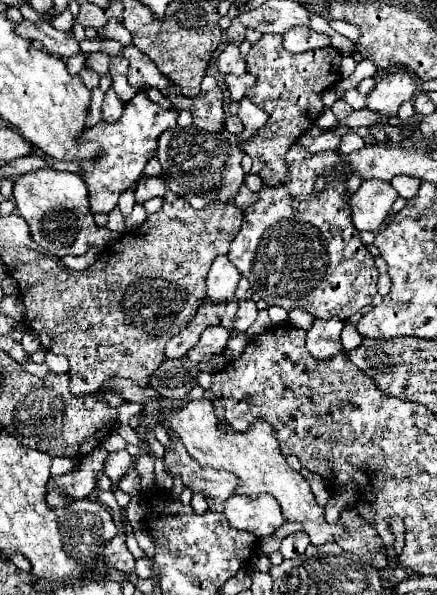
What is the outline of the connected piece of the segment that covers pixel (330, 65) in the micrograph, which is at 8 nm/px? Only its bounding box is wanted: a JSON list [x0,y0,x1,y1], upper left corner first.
[243,34,341,186]

